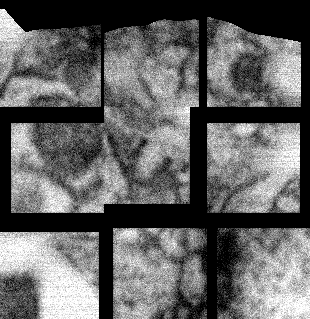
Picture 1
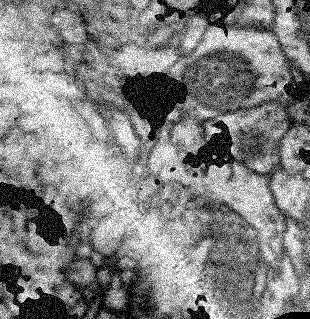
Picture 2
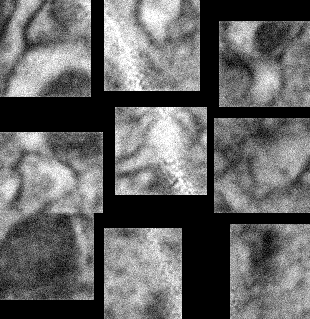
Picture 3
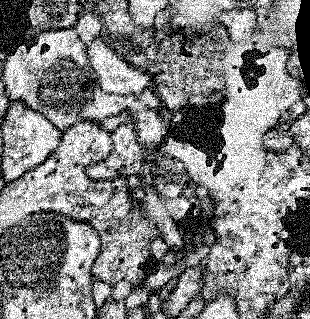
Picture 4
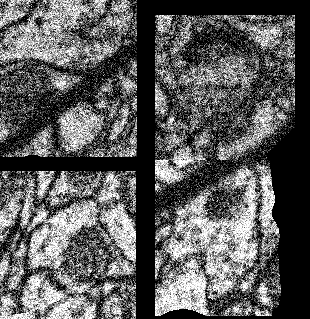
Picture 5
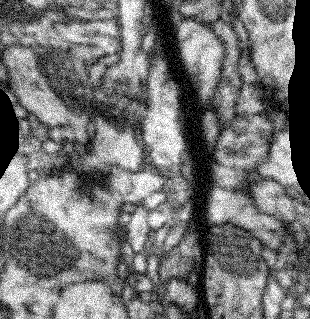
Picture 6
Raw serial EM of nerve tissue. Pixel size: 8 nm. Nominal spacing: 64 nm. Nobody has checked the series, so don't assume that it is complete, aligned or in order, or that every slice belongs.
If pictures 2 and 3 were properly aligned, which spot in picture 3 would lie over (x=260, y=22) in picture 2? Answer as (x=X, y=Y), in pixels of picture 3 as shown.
(x=37, y=41)

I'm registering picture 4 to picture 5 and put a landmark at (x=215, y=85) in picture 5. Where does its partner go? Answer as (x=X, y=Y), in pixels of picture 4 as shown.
(x=196, y=66)

